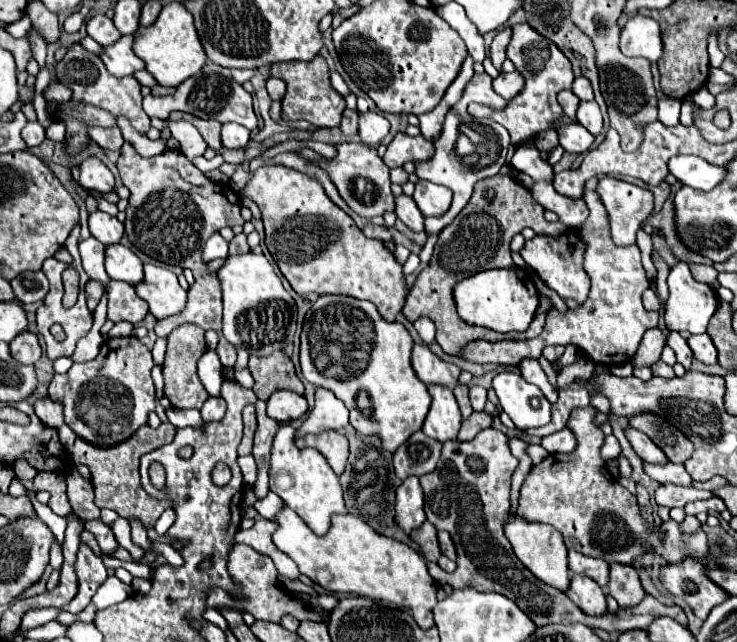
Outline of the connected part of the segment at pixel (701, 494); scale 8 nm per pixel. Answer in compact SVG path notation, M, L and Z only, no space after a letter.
M664 484L656 490L656 502L658 506L668 506L668 508L674 508L674 506L686 506L688 502L694 502L694 500L706 500L706 498L712 498L714 494L712 492L706 492L706 490L696 490L696 488L682 488L682 486L674 486L674 484Z

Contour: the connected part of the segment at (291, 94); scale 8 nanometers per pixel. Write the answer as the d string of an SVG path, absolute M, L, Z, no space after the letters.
M318 54L314 60L310 62L302 62L302 60L290 60L290 62L278 62L272 64L270 76L280 78L288 84L288 92L282 100L282 120L290 122L290 120L308 120L314 126L326 126L326 128L334 128L340 124L342 112L346 108L346 100L344 96L340 96L332 84L330 84L330 68L326 64L326 60Z

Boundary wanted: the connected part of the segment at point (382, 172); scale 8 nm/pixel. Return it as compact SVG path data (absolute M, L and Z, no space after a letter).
M344 142L336 146L338 154L330 162L318 162L326 168L328 176L336 184L344 202L364 218L382 216L384 212L394 212L394 196L390 190L390 168L382 162L376 148L366 146L362 142Z

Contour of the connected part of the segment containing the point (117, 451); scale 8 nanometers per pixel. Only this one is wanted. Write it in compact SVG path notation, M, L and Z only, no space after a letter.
M166 422L160 424L158 428L152 428L148 424L140 426L128 440L116 444L114 448L96 448L96 444L84 444L84 440L76 438L74 446L68 450L70 460L74 460L74 464L86 464L92 472L92 486L96 492L96 506L98 508L110 508L114 512L118 512L122 518L138 518L146 528L154 526L154 522L160 518L160 514L170 508L170 500L156 500L152 496L148 496L140 484L140 474L138 474L138 464L140 464L140 456L146 452L152 452L164 444L170 444L176 436L176 428Z

